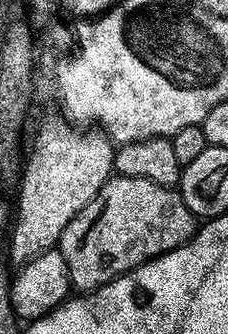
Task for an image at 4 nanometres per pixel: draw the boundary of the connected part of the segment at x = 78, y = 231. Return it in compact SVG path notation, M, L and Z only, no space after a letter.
M115 175L107 180L107 183L95 197L83 209L81 209L69 221L69 225L65 225L65 229L61 233L57 249L65 257L65 265L67 266L67 275L71 278L71 286L76 292L86 293L89 291L95 291L99 287L104 287L109 281L113 281L119 275L126 275L128 271L131 271L135 267L140 267L143 263L149 259L155 259L159 255L169 253L173 249L177 249L183 243L187 242L197 230L197 216L193 214L191 210L185 205L185 201L179 196L178 190L175 187L162 187L157 185L153 181L145 181L145 177L125 177L124 175Z

